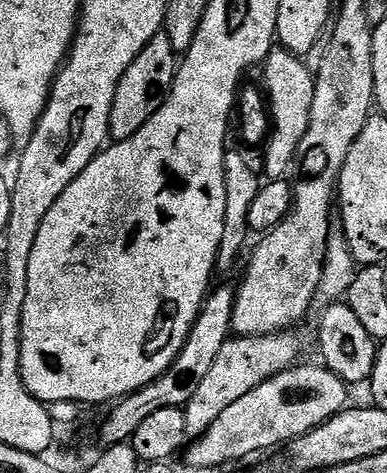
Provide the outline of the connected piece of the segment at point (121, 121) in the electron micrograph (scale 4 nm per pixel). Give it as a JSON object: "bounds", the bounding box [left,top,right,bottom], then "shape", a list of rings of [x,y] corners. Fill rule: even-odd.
{"bounds":[108,30,178,141],"shape":[[[162,30],[154,38],[150,38],[150,42],[146,42],[142,54],[138,54],[138,58],[130,62],[130,70],[126,70],[126,74],[122,74],[118,82],[118,90],[114,94],[114,106],[110,106],[108,127],[109,137],[113,141],[125,140],[138,134],[138,130],[142,130],[142,126],[146,126],[146,122],[150,122],[150,118],[158,114],[162,102],[166,102],[166,98],[172,92],[177,67],[178,54],[174,46],[170,46],[168,35]]]}

